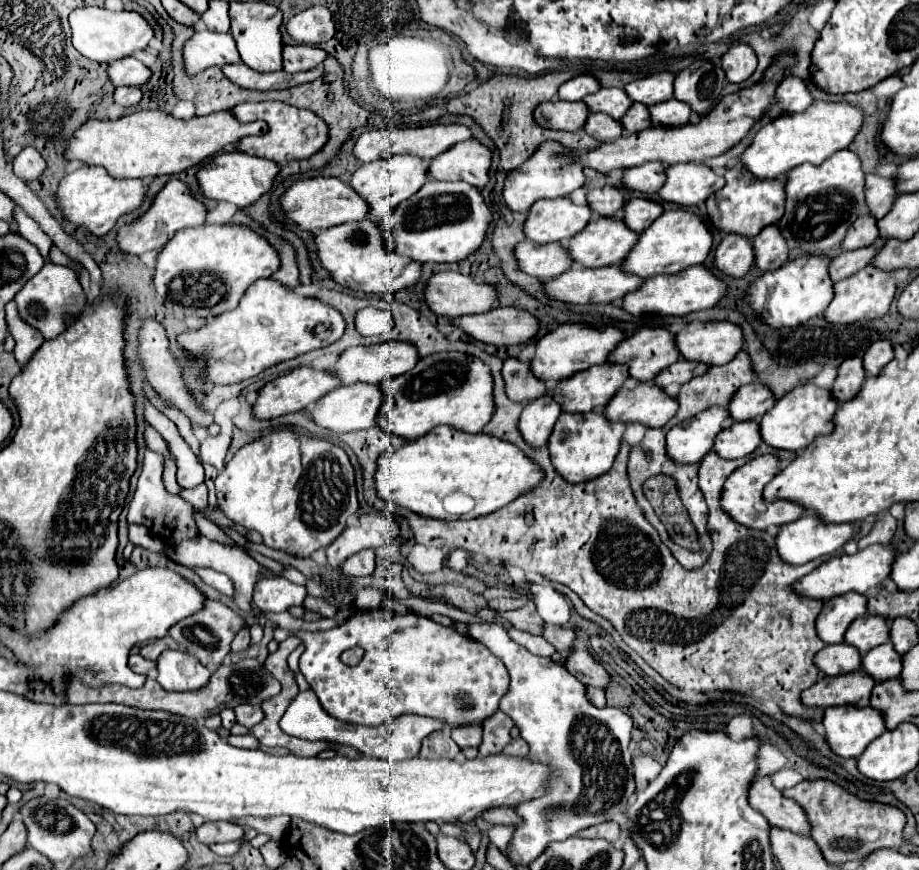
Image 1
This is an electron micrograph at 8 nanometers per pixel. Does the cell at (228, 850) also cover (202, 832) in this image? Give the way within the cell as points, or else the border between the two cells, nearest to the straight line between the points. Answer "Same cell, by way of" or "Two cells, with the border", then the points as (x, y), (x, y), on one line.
Two cells, with the border (210, 846), (212, 846), (213, 844), (222, 844), (230, 841), (236, 842), (237, 840), (243, 839)

